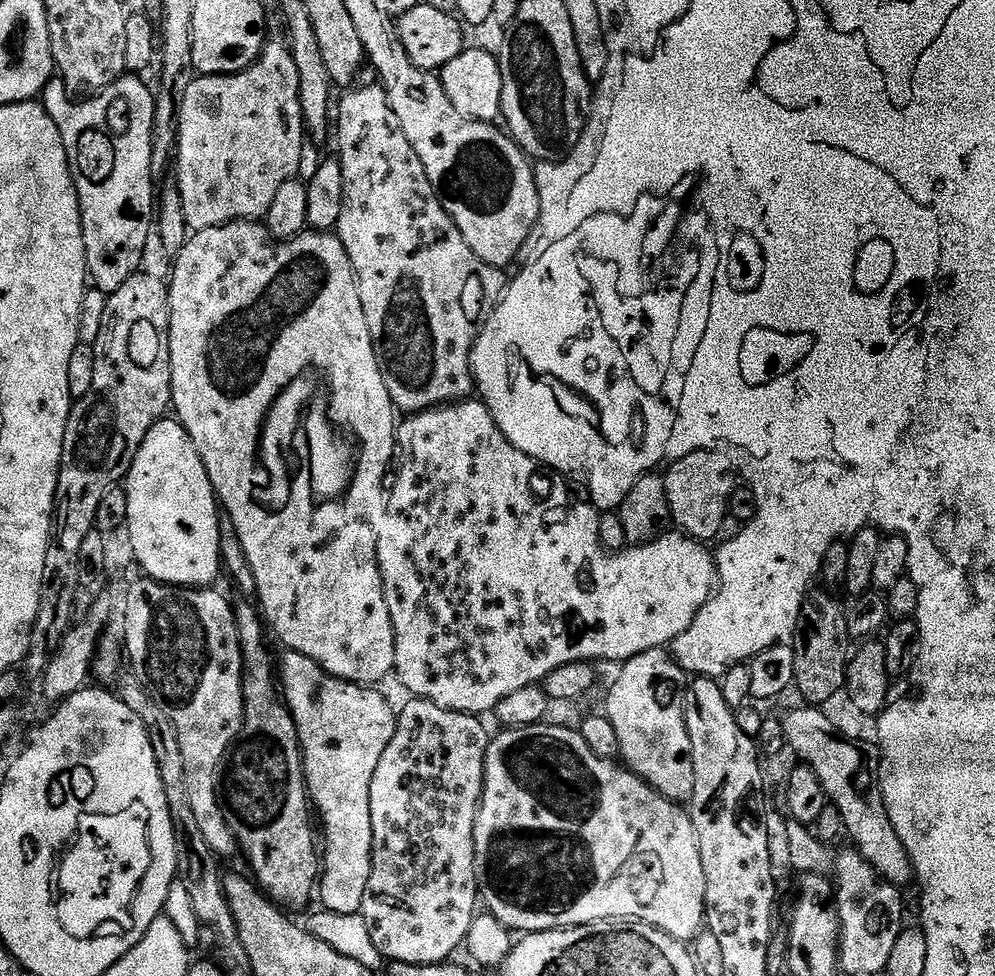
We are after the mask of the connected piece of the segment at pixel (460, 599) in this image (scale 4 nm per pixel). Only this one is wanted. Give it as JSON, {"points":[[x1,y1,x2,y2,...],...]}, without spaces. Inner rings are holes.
{"points":[[468,398,463,402,452,402,447,406,437,406,421,411,411,417,412,423,407,431,410,434,420,436,420,444,416,448,416,468,410,468,414,472,412,476,412,492,430,492,436,490,436,500,448,500,448,510,408,510,408,486,404,484,404,498,390,498,383,496,382,482,376,480,376,488,372,488,372,520,368,520,368,528,372,528,372,560,376,560,376,546,384,536,402,536,404,544,404,568,396,568,390,572,390,578,396,574,404,572,406,588,410,598,406,598,406,604,412,604,412,610,404,612,398,610,392,602,392,625,396,635,396,667,394,669,395,679,400,679,404,683,406,693,413,697,422,699,433,699,440,701,440,704,449,707,478,708,483,714,491,713,499,706,504,698,514,694,515,691,522,690,537,685,545,681,552,671,558,670,564,664,574,661,588,660,595,661,596,656,605,656,608,660,619,660,625,662,633,656,640,655,642,650,649,648,653,644,660,644,670,639,678,639,694,622,694,618,706,606,712,593,716,591,718,585,714,582,712,564,709,563,708,556,696,547,696,544,689,543,688,540,675,536,671,530,665,531,658,538,654,548,637,550,634,546,634,576,620,576,615,565,611,565,611,560,607,560,606,555,602,554,602,543,599,538,600,518,595,512,590,512,587,508,576,506,558,507,557,499,552,498,548,504,549,508,544,508,542,501,532,496,536,490,533,486,532,462,544,466,547,465,554,470,561,467,558,458,546,454,538,446,538,438,533,435,530,442,530,451,522,454,516,451,516,447,504,437,500,427,496,425,496,420,492,416,492,411,484,403,476,398]]}

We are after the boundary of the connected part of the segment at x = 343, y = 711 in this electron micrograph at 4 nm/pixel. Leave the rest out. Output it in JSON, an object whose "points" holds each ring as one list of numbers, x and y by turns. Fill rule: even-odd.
{"points":[[285,651,284,656,284,684,282,680,282,696,286,701,288,708,292,711,292,717,296,723,296,729,300,735,300,751,304,762,304,782,313,805,320,807,320,812,324,815,324,830,328,834,328,849,322,852,322,875,318,880,318,896,325,909,329,912,338,912,341,915,354,915,359,913,363,905,364,896,367,894,367,883,370,879,370,866,372,864,372,828,371,828,371,810,370,810,370,784,371,778,378,767,378,762,386,754,387,747,390,746,391,739,394,738,397,724,397,709,392,709,388,705,388,700,377,689,372,686,361,686,352,683,350,680,339,680,337,676,322,667,318,662,306,658,301,652],[340,888,344,888,344,896,348,900,340,900]]}

